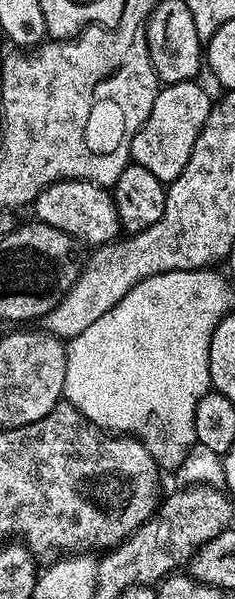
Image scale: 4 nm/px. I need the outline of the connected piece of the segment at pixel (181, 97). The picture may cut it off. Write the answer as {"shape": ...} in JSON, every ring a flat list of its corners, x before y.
{"shape":[[194,80,163,85,153,99,153,107,145,123,137,131,137,135,133,135,131,161,145,167,145,171,157,175,157,179,164,183,177,180,181,171,185,171,185,163,189,163,193,143,197,143,197,135,201,135,205,119,209,119,211,114,213,97,199,84,198,80]]}

